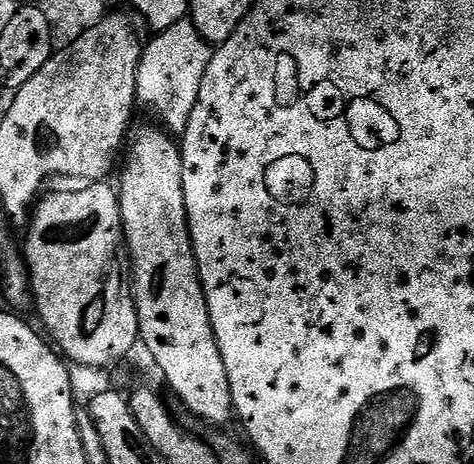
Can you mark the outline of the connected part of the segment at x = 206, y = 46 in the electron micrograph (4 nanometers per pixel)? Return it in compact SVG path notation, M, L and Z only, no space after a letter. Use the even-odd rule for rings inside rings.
M188 16L152 37L150 42L148 39L144 43L141 52L141 63L137 69L137 100L158 118L156 121L168 133L181 136L187 128L187 120L191 120L191 112L195 112L199 88L203 84L203 76L207 76L207 64L211 64L214 47Z

